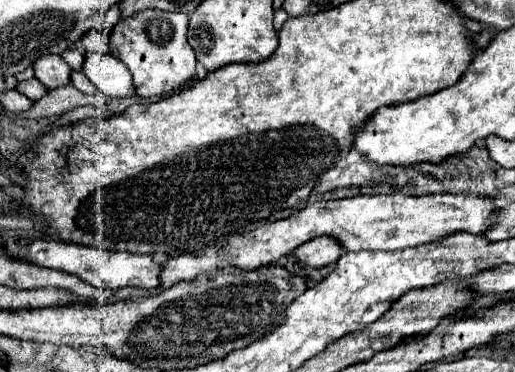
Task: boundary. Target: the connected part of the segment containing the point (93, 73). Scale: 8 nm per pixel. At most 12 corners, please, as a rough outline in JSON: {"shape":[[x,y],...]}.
{"shape":[[85,55],[83,73],[107,97],[135,95],[113,55]]}

